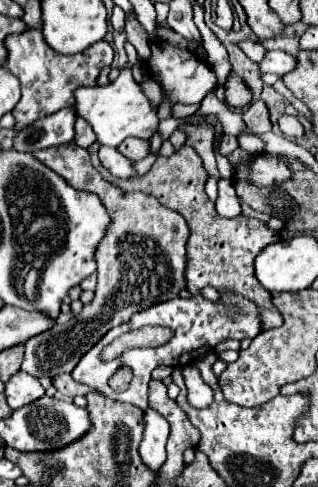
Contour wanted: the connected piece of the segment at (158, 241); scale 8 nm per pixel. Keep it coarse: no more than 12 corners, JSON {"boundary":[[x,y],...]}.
{"boundary":[[76,143],[34,157],[98,195],[96,297],[26,343],[22,371],[70,373],[132,313],[184,289],[182,215],[102,179]]}

